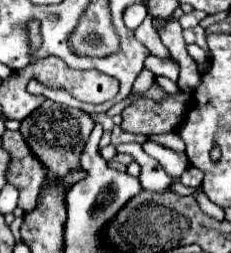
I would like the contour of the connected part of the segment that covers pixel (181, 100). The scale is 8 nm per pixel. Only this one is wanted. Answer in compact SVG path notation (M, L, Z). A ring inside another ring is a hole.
M181 92L179 96L167 94L159 102L151 98L139 98L123 110L121 128L125 132L135 132L145 136L173 132L175 126L183 122L189 102L191 102L191 94L187 92Z

